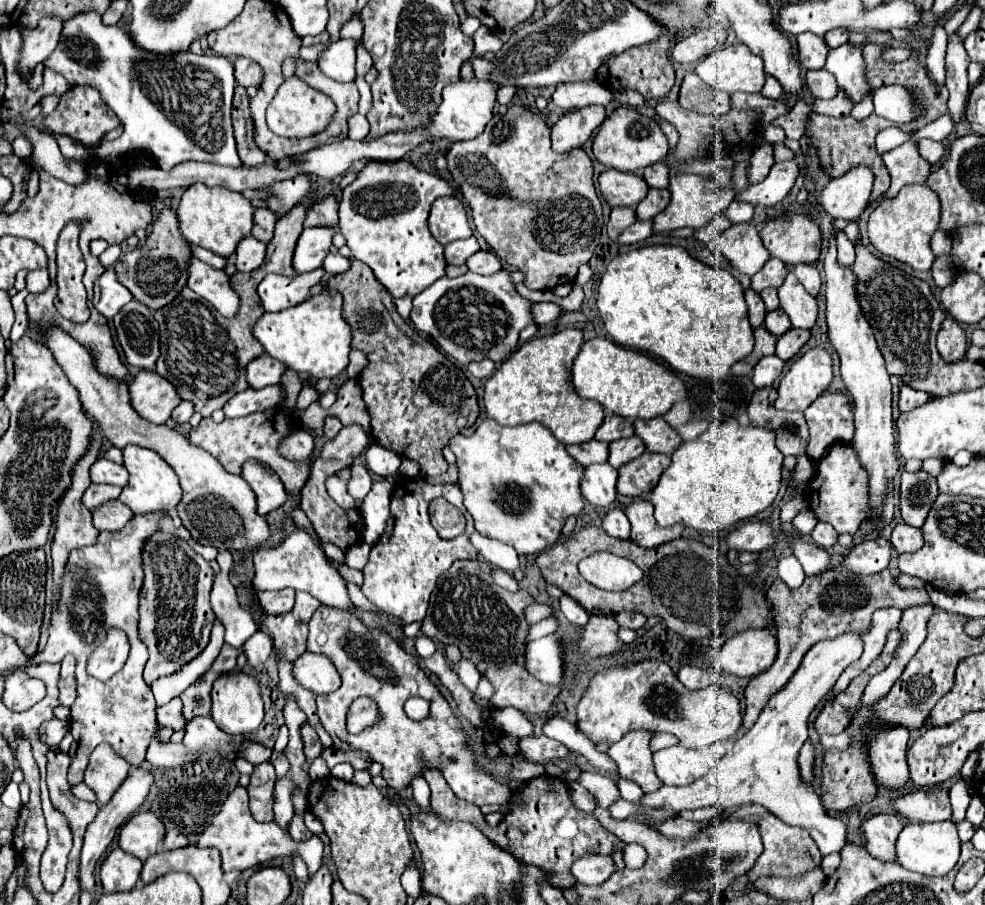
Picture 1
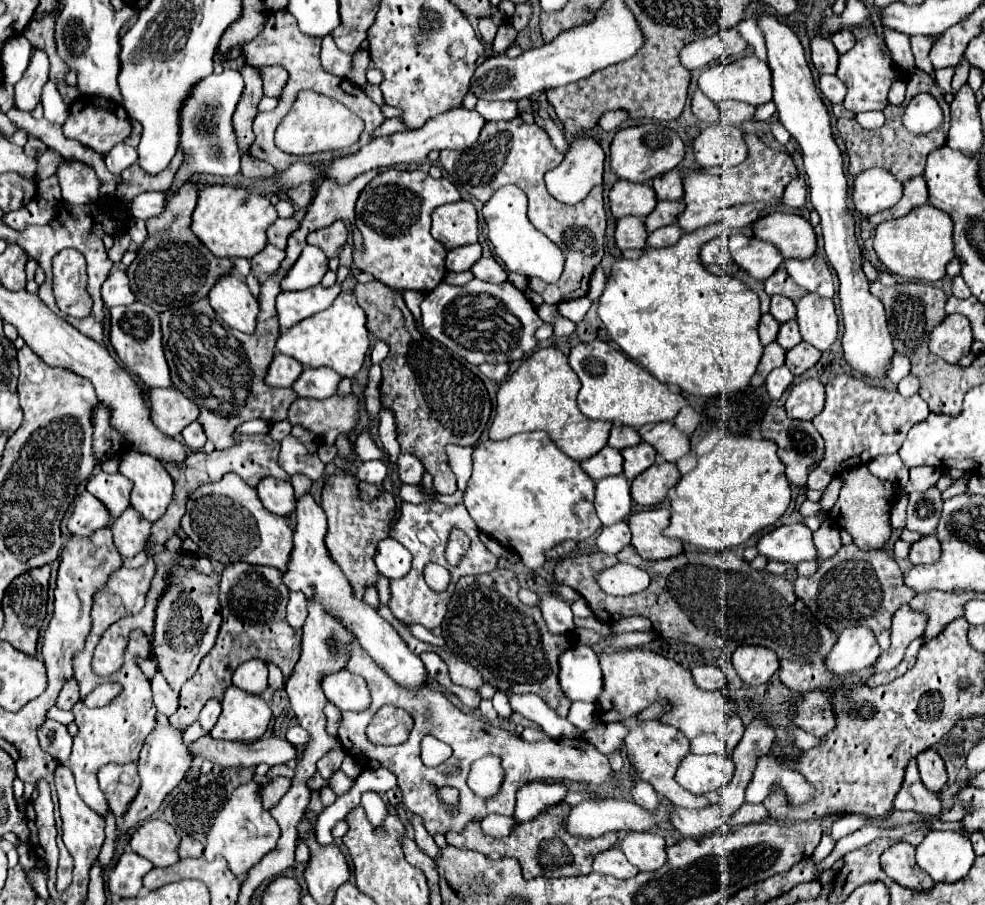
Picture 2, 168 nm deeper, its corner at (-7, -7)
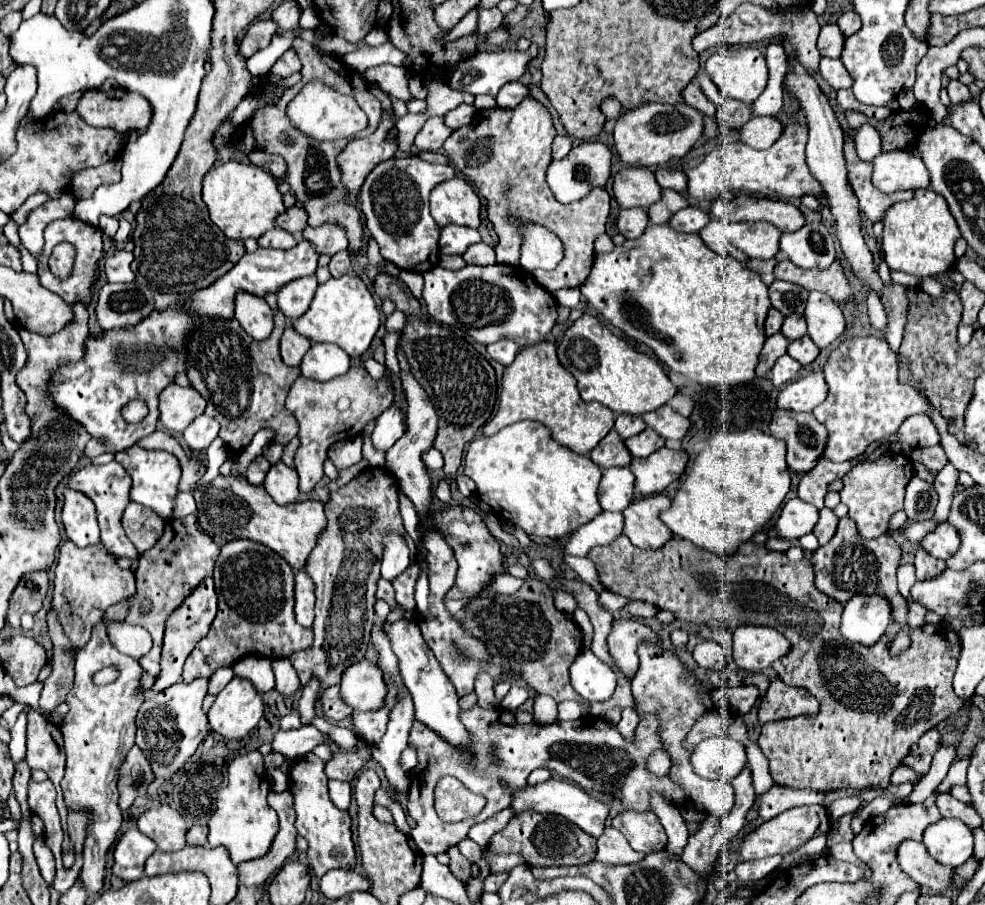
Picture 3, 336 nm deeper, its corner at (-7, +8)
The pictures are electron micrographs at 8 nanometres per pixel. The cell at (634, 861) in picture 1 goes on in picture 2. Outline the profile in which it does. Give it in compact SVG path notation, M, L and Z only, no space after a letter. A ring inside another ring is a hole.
M629 832L617 844L639 872L653 872L665 862L665 840L651 832Z

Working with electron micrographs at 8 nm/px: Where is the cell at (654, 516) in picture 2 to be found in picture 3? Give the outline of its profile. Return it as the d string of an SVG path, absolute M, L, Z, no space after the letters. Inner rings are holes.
M649 495L645 499L633 501L629 509L623 511L625 529L623 533L639 549L661 549L669 539L671 531L661 523L659 513L669 509L671 501L665 495Z

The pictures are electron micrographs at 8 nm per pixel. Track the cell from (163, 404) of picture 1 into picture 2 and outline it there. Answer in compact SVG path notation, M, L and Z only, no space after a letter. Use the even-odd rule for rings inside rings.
M153 388L147 396L151 402L151 422L165 436L179 436L181 430L199 416L197 404L175 388Z

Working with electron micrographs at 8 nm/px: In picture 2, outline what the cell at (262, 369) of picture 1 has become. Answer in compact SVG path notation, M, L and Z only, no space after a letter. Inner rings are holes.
M275 354L269 372L265 376L265 384L277 386L277 388L289 388L301 374L303 366L297 360L291 360L289 356Z

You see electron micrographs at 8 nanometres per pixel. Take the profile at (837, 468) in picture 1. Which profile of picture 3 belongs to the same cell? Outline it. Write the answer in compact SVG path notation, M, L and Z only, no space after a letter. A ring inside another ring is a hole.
M887 453L871 463L861 463L853 471L849 471L843 477L843 491L841 501L849 507L849 517L857 523L859 535L865 539L879 537L881 533L887 533L887 523L893 513L903 509L903 497L905 497L905 485L909 483L913 475L911 459L905 455Z

